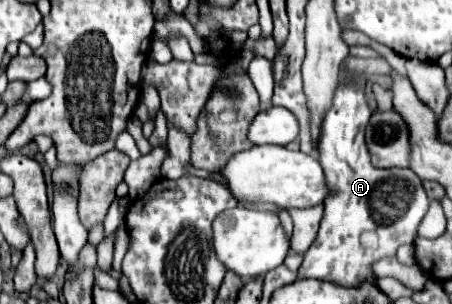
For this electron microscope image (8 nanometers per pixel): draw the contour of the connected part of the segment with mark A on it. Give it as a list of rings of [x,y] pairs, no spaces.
[[[342,71],[342,79],[356,81],[352,85],[338,85],[334,93],[334,103],[324,117],[322,135],[318,141],[318,161],[324,169],[326,187],[330,187],[330,195],[324,199],[324,217],[320,223],[320,231],[316,241],[304,253],[304,261],[298,269],[300,279],[320,279],[330,281],[342,287],[358,287],[360,283],[372,283],[378,277],[372,271],[372,265],[384,257],[394,257],[396,249],[404,243],[412,243],[416,237],[416,229],[422,217],[428,211],[428,197],[422,187],[422,179],[414,175],[408,167],[390,167],[390,169],[376,169],[370,163],[370,155],[364,143],[364,127],[370,119],[370,107],[364,97],[366,75]]]

